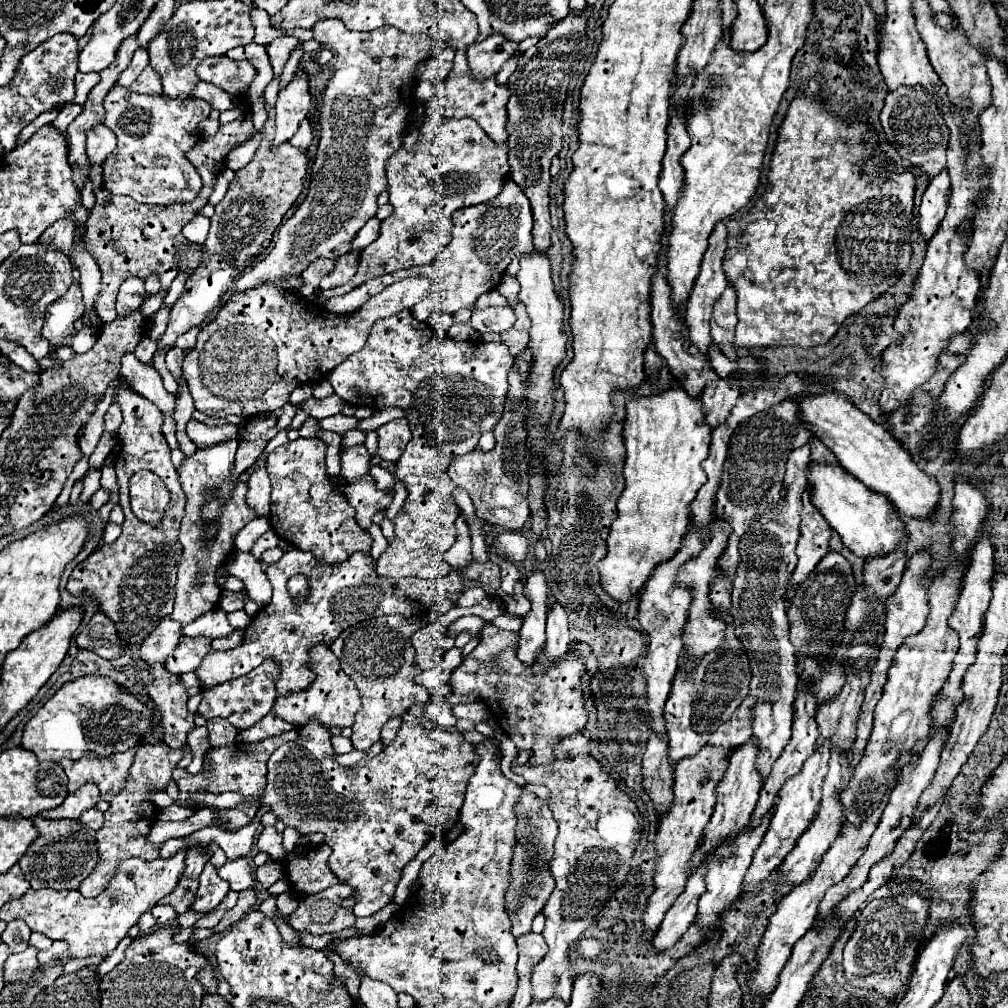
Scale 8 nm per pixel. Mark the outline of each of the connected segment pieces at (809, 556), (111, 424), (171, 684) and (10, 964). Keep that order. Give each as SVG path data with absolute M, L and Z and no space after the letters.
M810 489L804 491L802 495L802 503L804 503L804 511L802 511L802 521L800 521L800 539L798 539L798 565L794 569L794 573L788 579L786 585L786 595L784 601L792 603L792 597L796 593L796 587L800 583L804 583L804 579L810 575L810 571L824 559L824 555L830 551L828 543L830 543L830 527L824 521L822 513L818 509L814 509L810 505Z
M112 403L108 413L106 413L106 429L108 431L118 431L122 423L122 411L120 411L120 405L118 403Z
M148 665L148 671L152 683L146 691L162 717L164 743L172 749L182 749L186 745L188 731L194 727L194 713L186 709L188 691L182 685L180 675L166 671L164 665Z
M26 947L24 951L10 955L6 965L4 965L6 983L30 981L36 975L36 965L38 965L36 955L38 955L36 947Z

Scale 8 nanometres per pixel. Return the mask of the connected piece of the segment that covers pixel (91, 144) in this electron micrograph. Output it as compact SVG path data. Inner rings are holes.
M102 123L88 131L86 141L86 153L94 165L102 165L108 153L112 153L116 147L116 135Z

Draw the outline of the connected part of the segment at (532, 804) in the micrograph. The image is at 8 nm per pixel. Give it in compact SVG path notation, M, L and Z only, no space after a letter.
M522 789L520 801L516 803L516 849L512 855L512 873L510 885L504 893L504 907L512 921L512 935L520 937L532 931L532 919L542 911L546 905L552 889L554 879L548 875L550 859L554 855L554 839L558 835L558 825L552 817L552 811L546 803L542 803L534 793Z

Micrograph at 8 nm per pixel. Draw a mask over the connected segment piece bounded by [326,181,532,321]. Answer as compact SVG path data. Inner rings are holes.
M504 181L498 197L472 207L472 211L464 211L464 209L454 211L452 221L454 221L452 241L438 255L438 259L432 265L404 269L404 271L396 271L396 273L384 275L384 277L376 277L374 281L366 281L364 285L356 287L354 291L326 301L326 309L332 313L338 313L338 315L354 313L372 295L380 293L384 287L388 287L404 277L418 275L418 277L428 277L432 281L432 287L420 299L416 319L426 321L438 309L444 309L446 313L454 315L460 309L474 309L476 299L482 293L496 289L498 283L502 281L506 267L512 263L514 257L522 257L522 255L532 253L532 235L530 235L532 211L528 205L528 197L522 193L522 189L514 181Z

